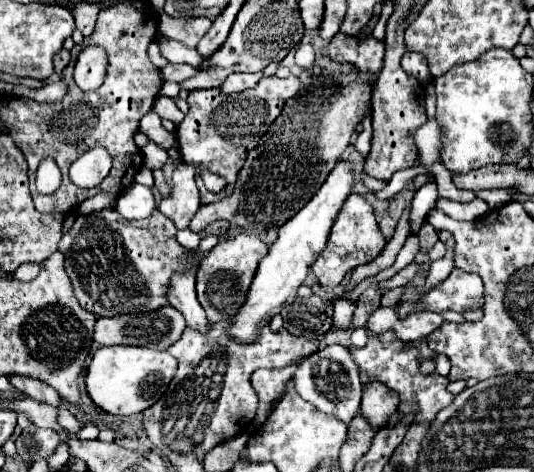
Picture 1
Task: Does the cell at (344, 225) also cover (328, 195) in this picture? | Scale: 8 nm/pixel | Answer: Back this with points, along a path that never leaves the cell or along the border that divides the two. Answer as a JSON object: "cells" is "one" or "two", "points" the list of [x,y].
{"cells":"two","points":[[312,269],[313,262],[315,262],[327,245],[331,228],[337,219],[337,214],[339,214],[343,204],[345,204],[347,198],[352,193]]}

